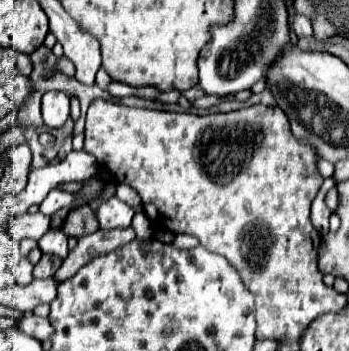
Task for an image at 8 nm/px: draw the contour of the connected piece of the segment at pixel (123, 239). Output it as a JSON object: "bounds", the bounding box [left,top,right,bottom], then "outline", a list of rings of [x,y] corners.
{"bounds":[55,227,135,281],"outline":[[[133,227],[111,229],[111,231],[97,229],[95,233],[81,237],[77,247],[73,251],[69,251],[67,259],[63,259],[63,265],[55,273],[55,279],[61,279],[61,281],[69,279],[71,275],[75,275],[75,271],[79,271],[79,267],[83,267],[83,263],[89,263],[91,259],[95,259],[99,255],[111,253],[111,251],[131,243],[133,239],[135,239]]]}

